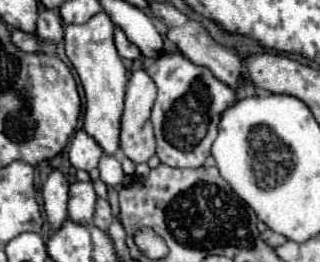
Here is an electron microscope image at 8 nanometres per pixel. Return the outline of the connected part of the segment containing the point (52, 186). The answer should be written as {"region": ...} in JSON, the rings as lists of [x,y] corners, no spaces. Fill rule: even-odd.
{"region":[[[58,170],[50,172],[42,188],[42,196],[44,196],[46,218],[48,218],[50,230],[54,232],[62,228],[62,224],[68,220],[68,182],[62,172]]]}

